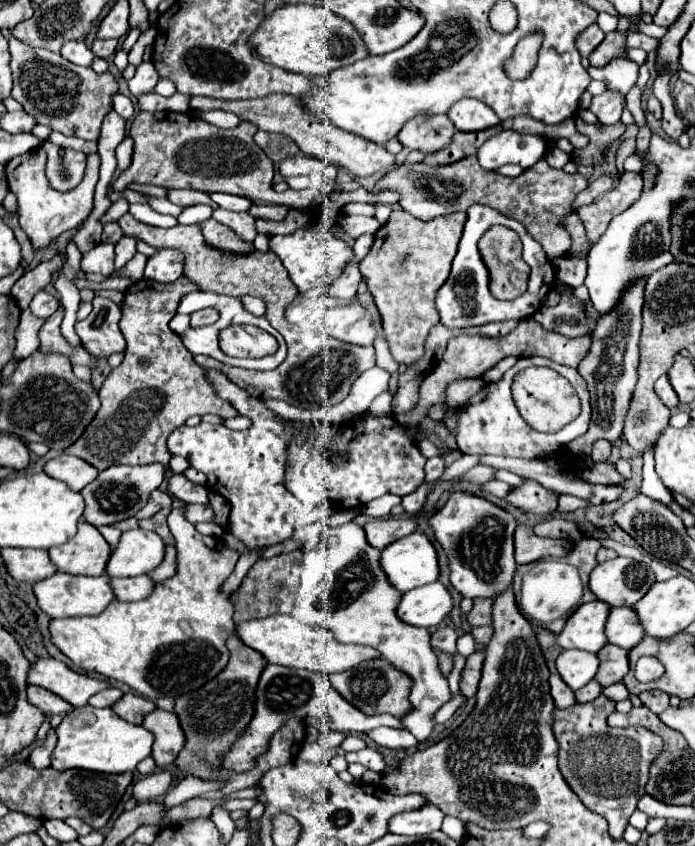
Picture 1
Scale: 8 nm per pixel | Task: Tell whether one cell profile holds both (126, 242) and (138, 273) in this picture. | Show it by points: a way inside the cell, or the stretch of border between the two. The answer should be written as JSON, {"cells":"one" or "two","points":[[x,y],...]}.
{"cells":"two","points":[[115,270],[125,267],[128,264],[128,261],[130,261],[130,259],[132,259],[132,257],[134,257],[134,255],[136,255],[137,252]]}

